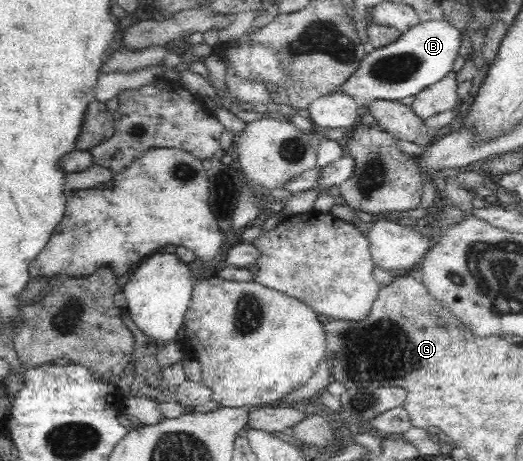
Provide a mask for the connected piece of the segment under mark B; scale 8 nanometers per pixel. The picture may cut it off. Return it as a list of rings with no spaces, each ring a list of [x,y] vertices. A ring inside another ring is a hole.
[[[441,21],[421,22],[382,48],[370,48],[355,72],[334,93],[346,93],[357,101],[400,101],[418,94],[450,72],[461,43],[460,31]]]

